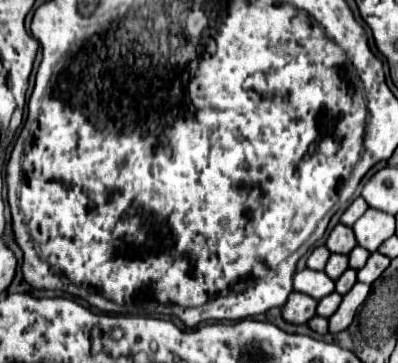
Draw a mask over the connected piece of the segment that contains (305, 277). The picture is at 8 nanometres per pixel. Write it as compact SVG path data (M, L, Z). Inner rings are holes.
M303 269L299 273L295 273L293 277L293 289L301 291L313 299L323 299L325 295L335 291L335 283L333 279L327 277L327 273L323 271L311 271L311 269Z

